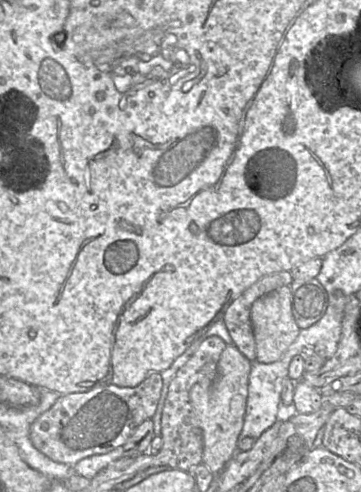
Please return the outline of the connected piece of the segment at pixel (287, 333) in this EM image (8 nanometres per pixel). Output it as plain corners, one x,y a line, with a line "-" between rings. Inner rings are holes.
290,286
280,287
257,299
251,306
250,320
253,329
256,362
269,364
279,360
300,333
292,313

